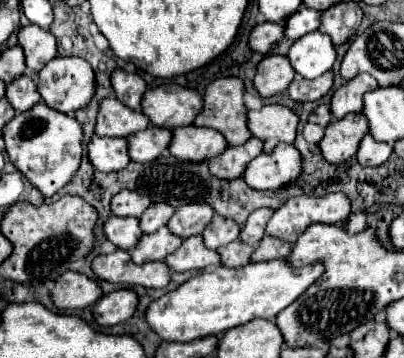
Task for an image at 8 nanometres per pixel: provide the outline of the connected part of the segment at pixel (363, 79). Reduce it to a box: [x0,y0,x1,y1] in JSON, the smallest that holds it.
[330,74,378,118]

